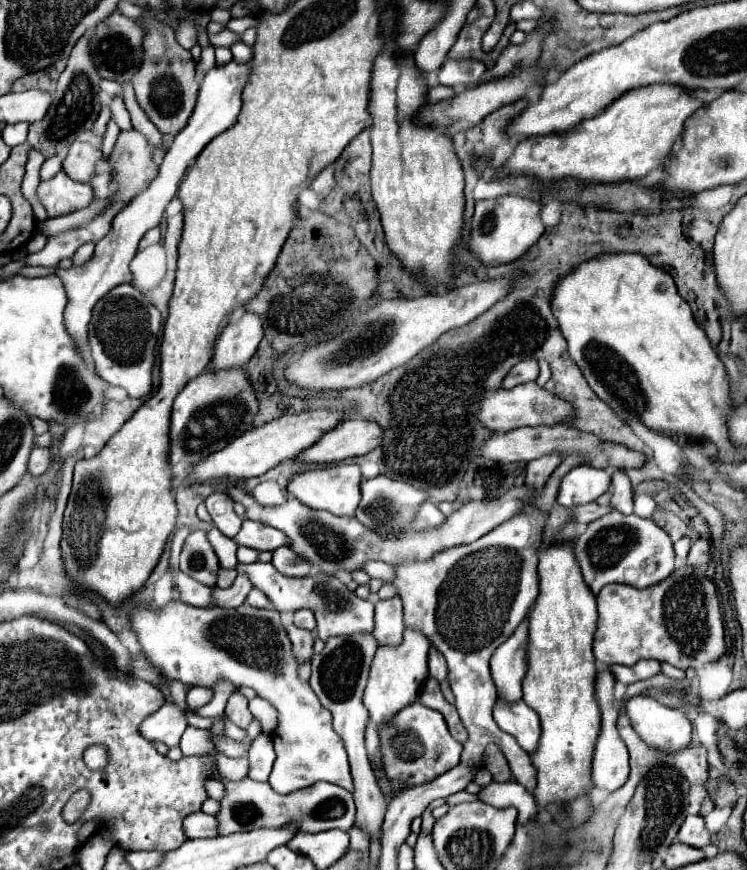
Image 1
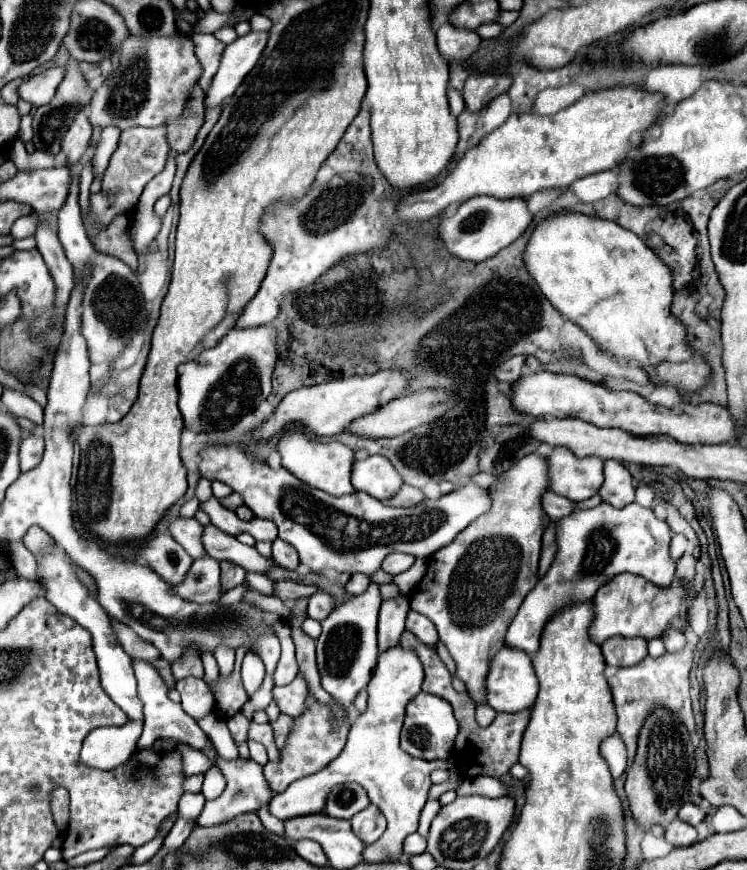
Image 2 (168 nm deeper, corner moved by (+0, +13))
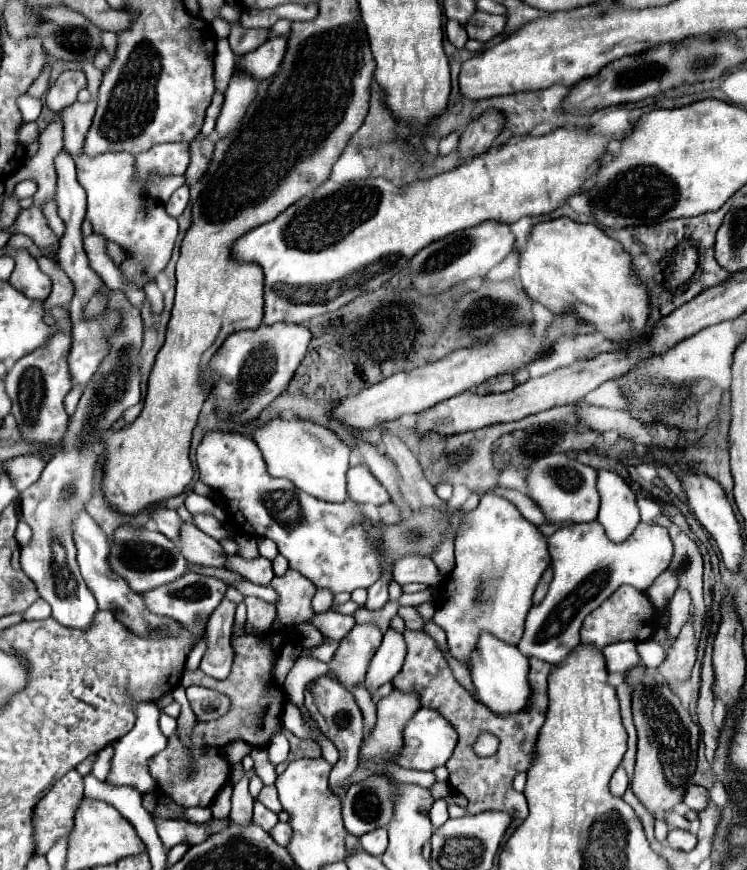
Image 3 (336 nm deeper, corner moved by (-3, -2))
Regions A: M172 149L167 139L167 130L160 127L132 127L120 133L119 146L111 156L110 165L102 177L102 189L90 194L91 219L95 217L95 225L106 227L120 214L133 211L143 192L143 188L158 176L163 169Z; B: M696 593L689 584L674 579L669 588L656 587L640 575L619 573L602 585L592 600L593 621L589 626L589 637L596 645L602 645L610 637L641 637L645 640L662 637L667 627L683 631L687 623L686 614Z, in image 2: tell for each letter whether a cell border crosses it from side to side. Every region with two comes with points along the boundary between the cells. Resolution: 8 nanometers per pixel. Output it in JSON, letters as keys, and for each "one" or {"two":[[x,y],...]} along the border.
{"A":"one","B":"one"}

